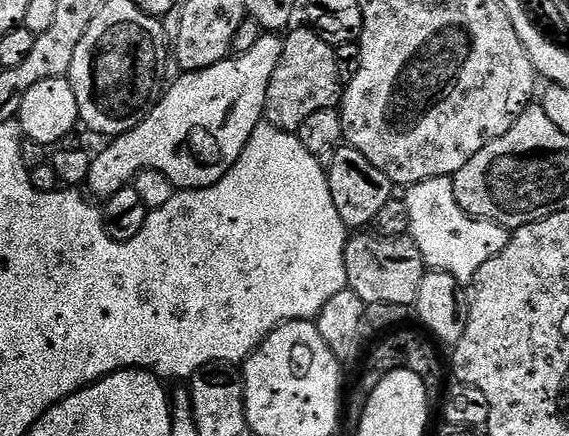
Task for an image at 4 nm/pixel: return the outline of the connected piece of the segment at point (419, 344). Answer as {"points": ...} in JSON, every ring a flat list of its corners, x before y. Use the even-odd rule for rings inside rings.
{"points":[[411,326,392,331,380,339,383,341,372,352,370,349,366,353,367,365,364,366,363,373,359,376,359,385,351,392,351,408,355,414,362,413,363,407,369,402,369,398,381,382,381,378,385,378,391,372,396,372,398,368,404,368,413,374,417,374,427,388,428,397,435,402,442,401,445,391,445,379,443,380,445,364,444,361,443,364,439,361,438,350,440,351,440,349,437,347,436,341,430,335,424,334,422,331,419,332,414,332]]}

